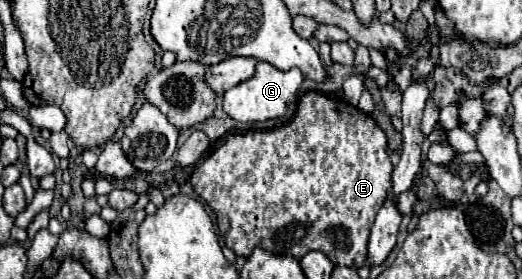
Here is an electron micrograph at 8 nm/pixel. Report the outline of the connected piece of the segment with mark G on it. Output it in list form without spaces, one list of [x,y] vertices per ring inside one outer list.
[[[260,61],[256,65],[254,77],[248,81],[242,81],[240,85],[228,89],[224,93],[224,111],[240,123],[256,123],[256,121],[268,121],[274,117],[282,117],[292,101],[296,101],[296,93],[300,89],[300,83],[304,81],[304,75],[300,69],[280,71],[272,67],[266,61]]]

